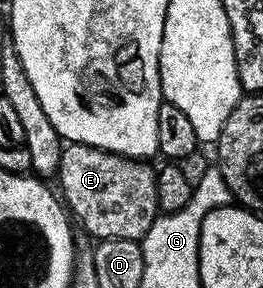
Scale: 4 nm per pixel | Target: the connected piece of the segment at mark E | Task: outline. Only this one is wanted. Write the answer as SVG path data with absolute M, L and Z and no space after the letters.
M68 143L61 151L59 168L55 175L61 181L60 197L67 207L68 213L81 224L84 233L93 240L107 238L142 239L151 228L151 224L159 217L157 209L157 175L150 163L135 158L125 158L122 154L112 154L87 144Z

